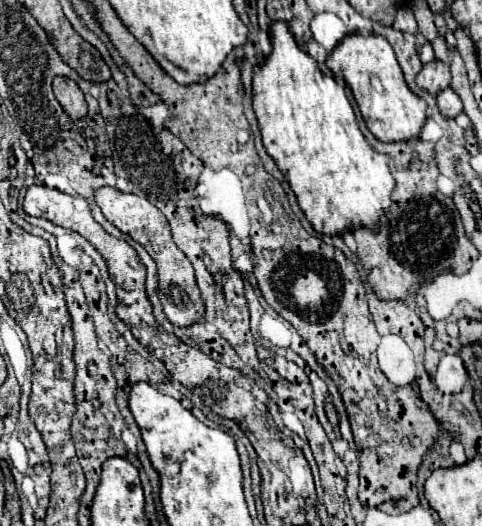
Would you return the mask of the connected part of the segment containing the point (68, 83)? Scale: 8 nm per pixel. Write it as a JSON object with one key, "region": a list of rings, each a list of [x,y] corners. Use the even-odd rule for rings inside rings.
{"region":[[[57,77],[53,81],[53,93],[57,97],[57,101],[61,103],[63,111],[71,117],[71,119],[81,119],[87,115],[87,103],[85,97],[81,93],[81,89],[75,85],[75,81],[65,79],[65,77]]]}

